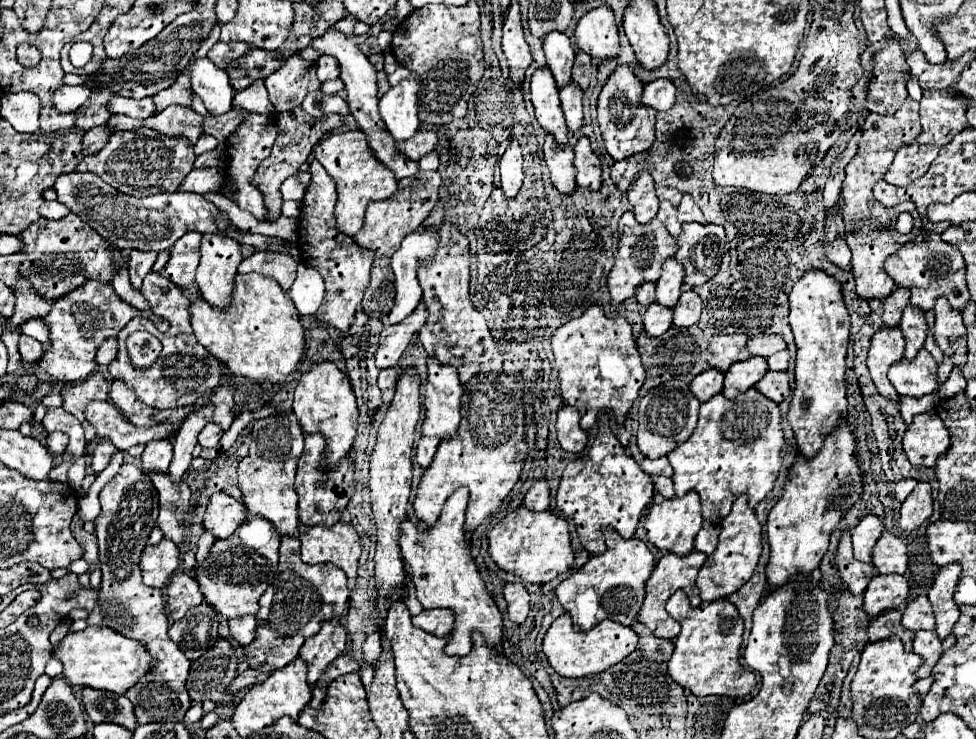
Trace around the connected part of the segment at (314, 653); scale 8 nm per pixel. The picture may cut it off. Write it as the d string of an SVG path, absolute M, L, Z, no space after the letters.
M325 622L315 636L305 640L299 658L303 658L309 666L309 686L315 686L315 682L321 678L327 666L343 654L345 636L347 632L341 624L333 626L331 622Z

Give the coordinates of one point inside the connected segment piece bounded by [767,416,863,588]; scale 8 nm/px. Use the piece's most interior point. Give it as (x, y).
(819, 491)

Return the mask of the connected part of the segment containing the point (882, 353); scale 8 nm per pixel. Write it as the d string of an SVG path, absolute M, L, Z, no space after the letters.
M883 328L873 336L869 356L867 356L867 366L869 366L871 378L877 386L877 392L883 398L893 400L893 402L899 402L901 396L889 382L887 372L893 364L903 360L903 350L905 350L905 338L903 338L901 330L899 328L893 328L893 330Z

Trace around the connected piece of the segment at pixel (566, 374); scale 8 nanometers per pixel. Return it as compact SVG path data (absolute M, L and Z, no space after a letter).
M593 304L583 312L583 316L557 328L551 342L561 396L569 406L579 410L581 426L589 430L601 408L611 408L615 412L615 420L623 424L627 410L639 396L639 388L645 382L645 368L633 340L633 326L623 316L615 320L607 318L603 308Z

